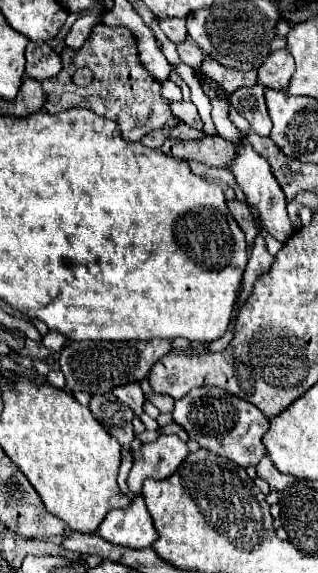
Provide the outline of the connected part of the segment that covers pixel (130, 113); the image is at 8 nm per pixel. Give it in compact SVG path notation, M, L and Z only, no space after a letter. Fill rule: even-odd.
M98 24L84 46L80 50L64 48L62 50L62 70L58 76L42 82L44 94L46 94L46 112L56 114L62 110L70 110L74 106L88 108L100 116L106 116L114 122L118 122L124 140L138 142L142 136L146 136L150 130L156 128L170 128L180 124L178 118L174 118L168 110L168 100L162 98L158 80L154 80L148 70L140 64L138 52L136 52L134 36L126 28L110 28L106 24ZM78 68L90 68L92 70L92 82L88 86L76 86L72 82L72 74Z

